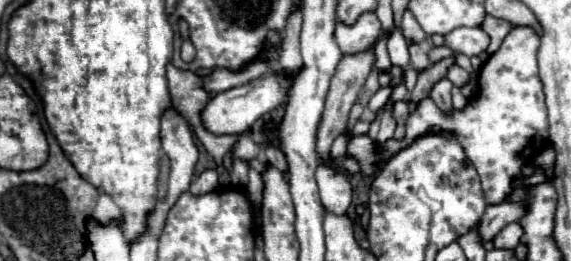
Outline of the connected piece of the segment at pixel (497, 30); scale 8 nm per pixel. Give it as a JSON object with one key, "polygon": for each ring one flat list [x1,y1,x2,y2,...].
{"polygon":[[486,17,484,19,484,23,482,23,482,29,490,35,490,47,488,47,488,53,492,55,492,53,496,53,498,51,498,47,502,45,502,41,504,41,504,37,514,29,514,25,510,23,510,21,504,21,504,19,496,19,496,17]]}

